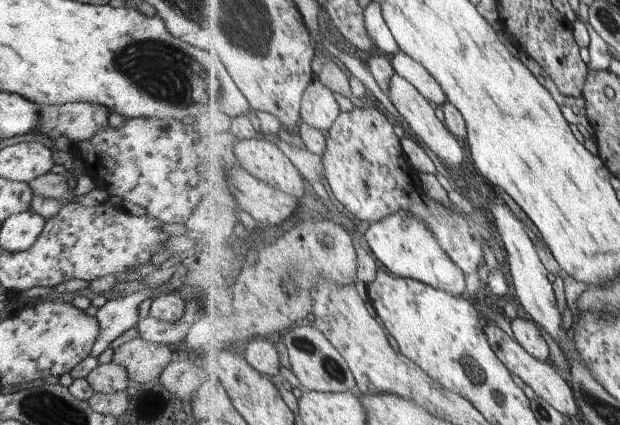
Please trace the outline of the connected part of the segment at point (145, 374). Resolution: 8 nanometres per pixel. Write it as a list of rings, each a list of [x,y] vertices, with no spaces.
[[[137,337],[115,347],[112,361],[126,368],[129,381],[148,383],[158,378],[177,352],[168,345],[150,343]]]

